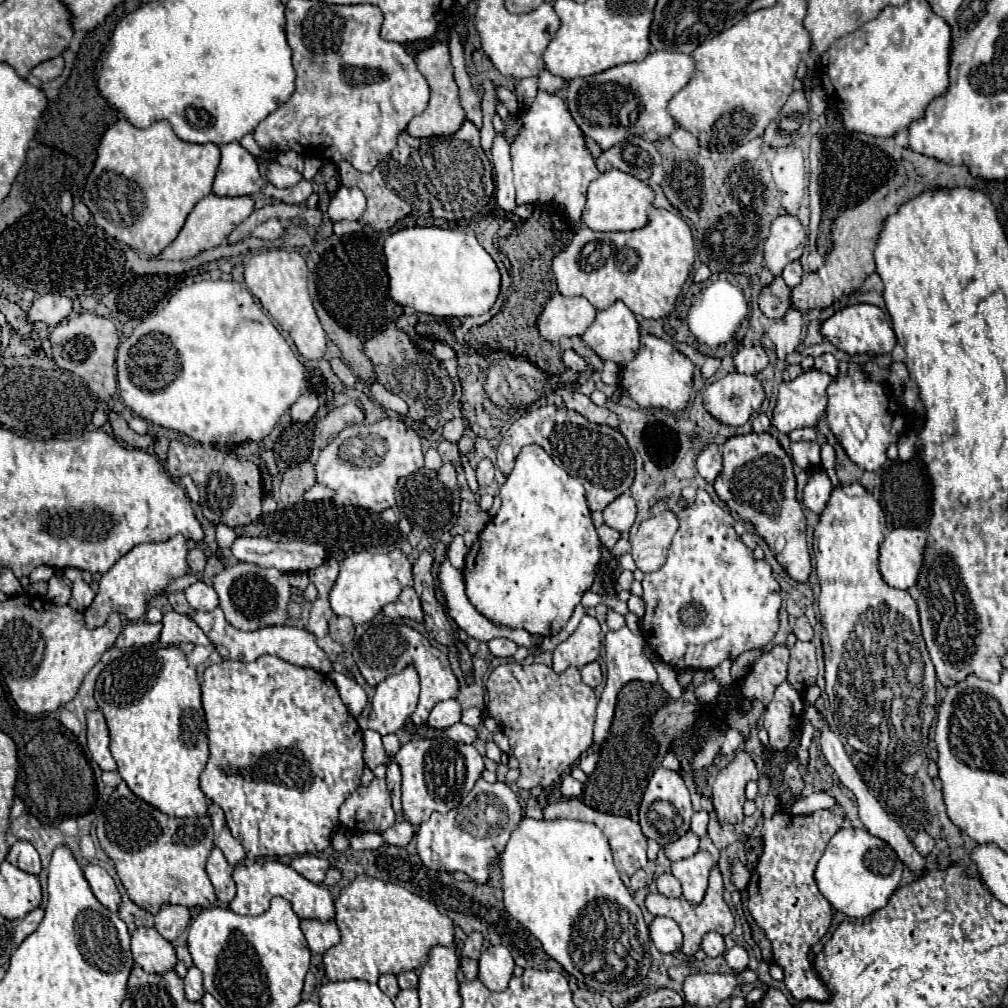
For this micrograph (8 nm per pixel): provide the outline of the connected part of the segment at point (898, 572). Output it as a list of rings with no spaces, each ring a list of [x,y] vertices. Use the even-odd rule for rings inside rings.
[[[894,528],[880,546],[880,574],[898,590],[916,584],[924,562],[928,532],[920,528]]]

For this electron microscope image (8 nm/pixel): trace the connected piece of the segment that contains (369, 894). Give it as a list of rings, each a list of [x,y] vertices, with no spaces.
[[[366,874],[348,884],[336,898],[334,906],[342,940],[322,954],[326,976],[332,982],[350,978],[378,982],[380,974],[416,970],[424,964],[432,946],[448,946],[454,942],[452,920],[442,916],[432,902],[398,884],[382,882]]]

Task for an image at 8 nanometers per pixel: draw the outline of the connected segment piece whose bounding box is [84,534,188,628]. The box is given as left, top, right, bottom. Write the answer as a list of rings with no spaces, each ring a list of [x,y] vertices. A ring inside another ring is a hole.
[[[174,536],[168,542],[158,544],[138,544],[128,554],[124,554],[98,582],[98,592],[94,602],[84,610],[84,624],[88,628],[98,628],[106,622],[110,612],[118,612],[128,620],[140,620],[154,596],[164,592],[176,578],[188,572],[186,566],[186,538]]]

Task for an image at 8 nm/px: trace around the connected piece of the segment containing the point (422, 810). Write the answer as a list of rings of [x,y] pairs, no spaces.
[[[444,734],[410,740],[390,760],[400,766],[403,814],[414,826],[426,822],[432,812],[458,808],[462,798],[472,790],[474,782],[484,772],[482,756],[472,744],[458,744]]]

